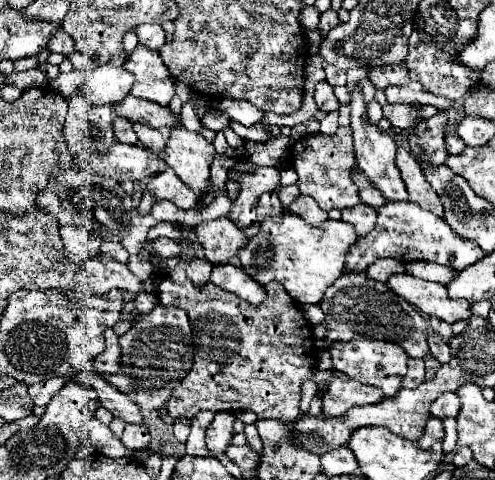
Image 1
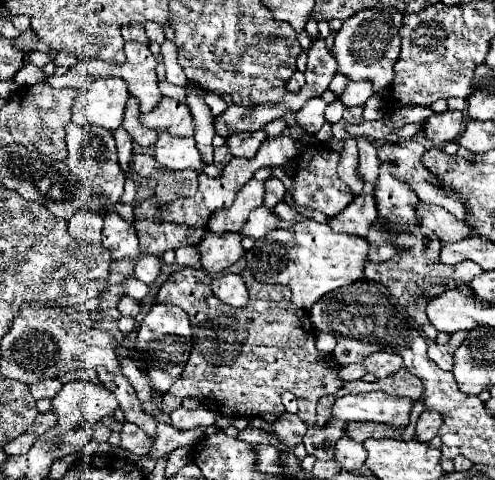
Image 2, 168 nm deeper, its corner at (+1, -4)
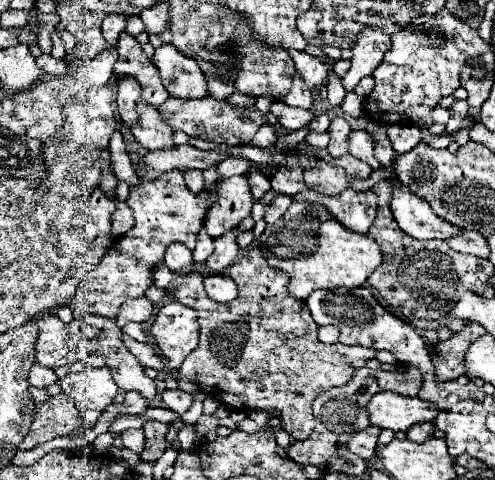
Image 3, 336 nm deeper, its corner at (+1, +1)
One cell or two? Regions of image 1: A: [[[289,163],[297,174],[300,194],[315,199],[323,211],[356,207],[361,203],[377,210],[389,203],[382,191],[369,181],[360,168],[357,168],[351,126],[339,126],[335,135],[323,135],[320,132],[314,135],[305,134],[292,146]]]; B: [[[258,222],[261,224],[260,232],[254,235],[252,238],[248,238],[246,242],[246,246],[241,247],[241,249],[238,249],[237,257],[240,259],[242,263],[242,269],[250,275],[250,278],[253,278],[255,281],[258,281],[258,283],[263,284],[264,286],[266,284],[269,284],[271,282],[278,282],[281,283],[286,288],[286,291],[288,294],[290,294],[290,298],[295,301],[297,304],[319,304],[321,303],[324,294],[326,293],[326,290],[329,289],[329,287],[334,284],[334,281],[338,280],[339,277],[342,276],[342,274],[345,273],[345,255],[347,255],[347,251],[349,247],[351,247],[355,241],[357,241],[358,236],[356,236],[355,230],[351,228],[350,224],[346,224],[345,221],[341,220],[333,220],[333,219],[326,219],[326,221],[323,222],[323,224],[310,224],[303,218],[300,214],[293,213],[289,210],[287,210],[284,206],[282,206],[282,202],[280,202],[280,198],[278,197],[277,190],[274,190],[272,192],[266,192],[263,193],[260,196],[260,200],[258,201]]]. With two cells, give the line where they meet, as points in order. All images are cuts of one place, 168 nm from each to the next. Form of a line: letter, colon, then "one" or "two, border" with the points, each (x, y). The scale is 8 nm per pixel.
A: two, border (356, 168), (352, 171), (352, 180), (357, 186), (357, 193), (361, 202)
B: two, border (286, 209), (278, 214), (268, 215), (260, 223)

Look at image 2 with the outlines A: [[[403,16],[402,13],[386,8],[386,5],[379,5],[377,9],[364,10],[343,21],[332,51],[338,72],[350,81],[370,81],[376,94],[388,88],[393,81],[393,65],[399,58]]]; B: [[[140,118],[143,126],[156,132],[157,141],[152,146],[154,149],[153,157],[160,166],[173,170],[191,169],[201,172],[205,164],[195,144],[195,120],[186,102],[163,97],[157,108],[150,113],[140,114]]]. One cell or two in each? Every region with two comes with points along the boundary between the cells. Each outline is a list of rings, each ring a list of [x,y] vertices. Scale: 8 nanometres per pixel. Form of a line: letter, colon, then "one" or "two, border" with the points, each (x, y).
A: one
B: two, border (156, 132), (165, 130), (177, 136), (193, 137)

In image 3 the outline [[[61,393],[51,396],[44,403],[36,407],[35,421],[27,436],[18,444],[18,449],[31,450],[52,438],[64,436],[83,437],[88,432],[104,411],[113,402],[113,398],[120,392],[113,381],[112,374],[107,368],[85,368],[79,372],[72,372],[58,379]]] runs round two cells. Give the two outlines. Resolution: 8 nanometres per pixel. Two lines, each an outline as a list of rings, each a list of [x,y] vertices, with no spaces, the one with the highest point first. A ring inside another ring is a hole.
[[[103,366],[102,368],[88,367],[84,370],[79,370],[79,372],[72,372],[72,374],[67,374],[65,377],[58,379],[58,384],[61,388],[61,393],[68,396],[69,400],[72,400],[80,415],[81,425],[73,430],[70,436],[83,437],[97,423],[99,417],[112,404],[113,398],[120,392],[107,366]]]
[[[63,393],[51,396],[37,405],[35,421],[18,449],[31,450],[52,438],[68,436],[80,425],[79,411],[72,400]]]

